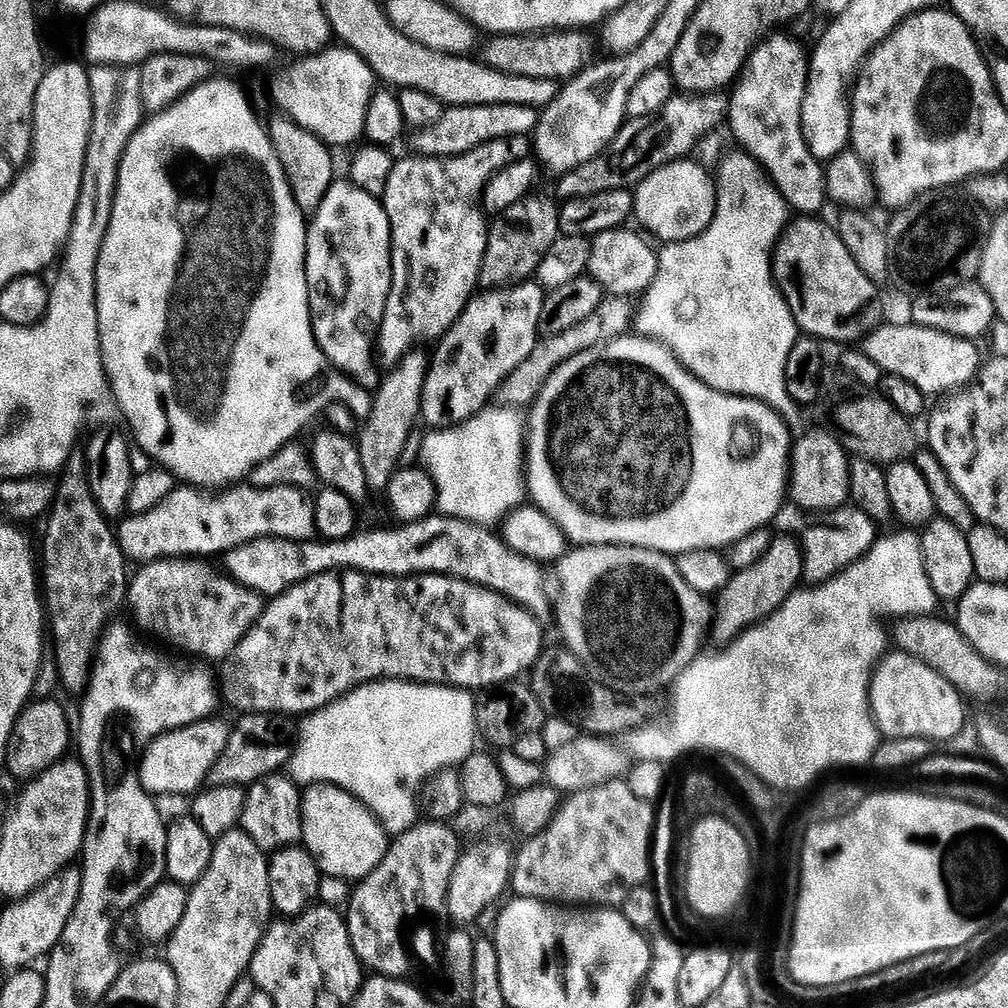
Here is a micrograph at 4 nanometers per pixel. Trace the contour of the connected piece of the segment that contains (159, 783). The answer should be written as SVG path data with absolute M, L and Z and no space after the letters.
M211 716L179 730L165 733L153 740L143 751L143 758L138 767L142 786L153 796L159 794L195 795L202 787L204 780L211 775L212 767L232 736L227 724Z

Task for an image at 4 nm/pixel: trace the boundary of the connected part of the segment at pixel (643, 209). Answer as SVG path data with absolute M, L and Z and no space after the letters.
M685 158L676 160L672 164L667 164L654 175L639 185L640 189L635 189L634 216L644 223L645 233L653 232L660 239L660 242L669 244L679 244L682 240L692 240L695 236L701 236L712 224L716 216L718 207L718 184L712 181L712 176L700 164L695 164L695 159Z

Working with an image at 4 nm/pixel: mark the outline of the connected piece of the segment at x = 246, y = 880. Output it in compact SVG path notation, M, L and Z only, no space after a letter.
M240 826L214 840L208 869L191 885L180 923L172 932L188 948L184 956L176 956L176 968L184 968L184 980L192 976L192 984L196 984L200 976L208 976L204 968L228 968L228 972L216 972L216 984L228 984L232 968L240 960L252 959L258 943L257 933L252 933L256 928L256 911L270 892L269 857L264 852Z

